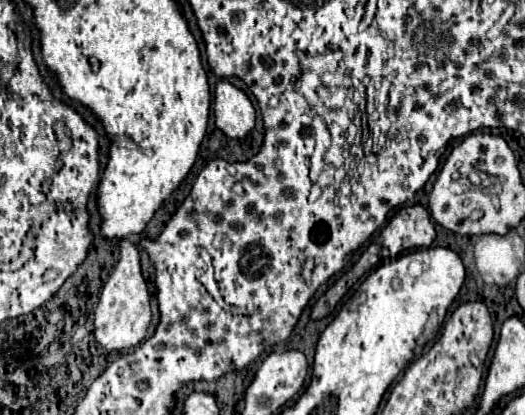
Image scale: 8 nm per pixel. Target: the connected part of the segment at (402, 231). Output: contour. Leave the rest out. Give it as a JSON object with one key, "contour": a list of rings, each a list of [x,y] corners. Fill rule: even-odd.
{"contour":[[[409,205],[399,209],[381,231],[381,243],[389,249],[391,257],[401,251],[429,247],[435,239],[435,229],[429,221],[429,213],[421,205]]]}

